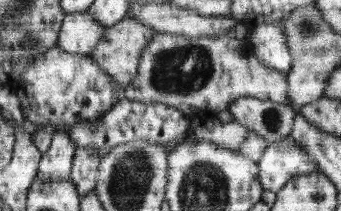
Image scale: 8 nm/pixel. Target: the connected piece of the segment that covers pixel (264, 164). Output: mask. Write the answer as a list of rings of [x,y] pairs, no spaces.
[[[290,139],[272,143],[258,161],[259,181],[263,189],[274,193],[300,175],[318,172],[319,165]]]

